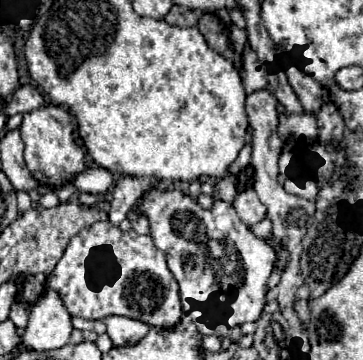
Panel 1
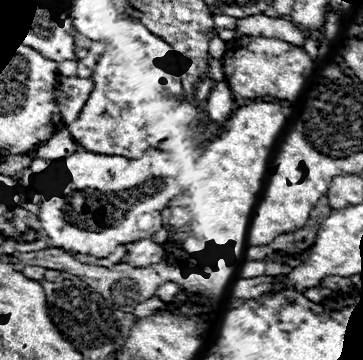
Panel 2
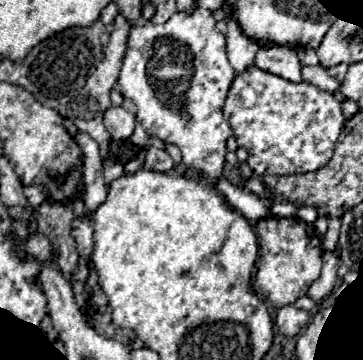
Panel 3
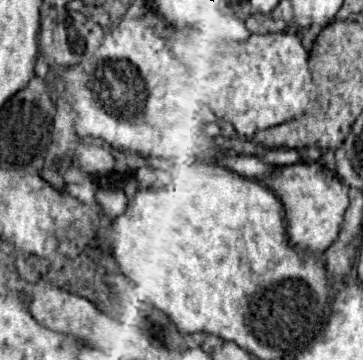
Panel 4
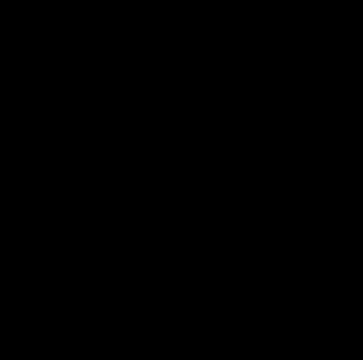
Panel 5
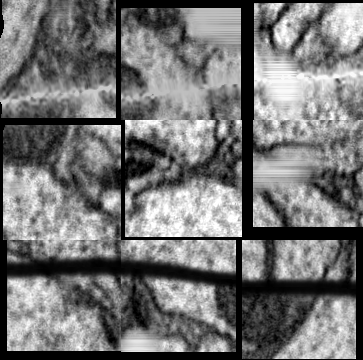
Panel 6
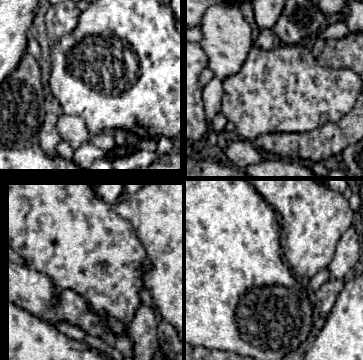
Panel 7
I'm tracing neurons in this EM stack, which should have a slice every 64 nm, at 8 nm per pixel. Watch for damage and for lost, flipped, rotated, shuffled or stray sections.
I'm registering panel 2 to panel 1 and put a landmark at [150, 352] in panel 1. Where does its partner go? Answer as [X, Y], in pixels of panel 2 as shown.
[42, 108]

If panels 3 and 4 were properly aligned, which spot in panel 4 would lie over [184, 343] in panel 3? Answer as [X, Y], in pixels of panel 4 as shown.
[254, 320]

